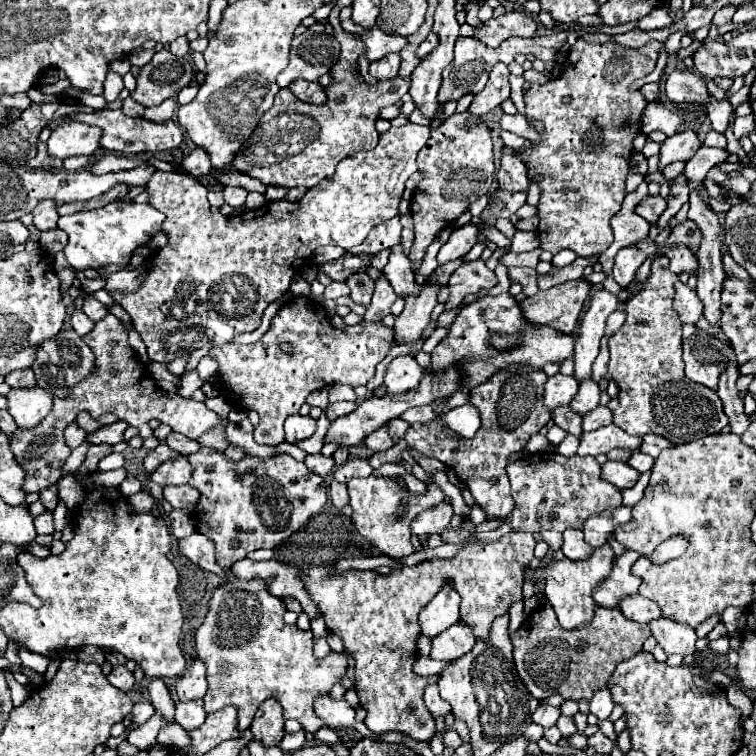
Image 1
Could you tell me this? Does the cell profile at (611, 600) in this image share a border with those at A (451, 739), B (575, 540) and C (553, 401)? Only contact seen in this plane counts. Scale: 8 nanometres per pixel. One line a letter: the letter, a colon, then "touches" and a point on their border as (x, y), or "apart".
A: apart
B: apart
C: apart

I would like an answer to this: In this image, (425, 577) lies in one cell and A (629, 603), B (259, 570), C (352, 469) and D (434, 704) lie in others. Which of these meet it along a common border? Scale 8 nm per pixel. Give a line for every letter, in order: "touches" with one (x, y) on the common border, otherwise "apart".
A: apart
B: touches (309, 593)
C: apart
D: touches (424, 701)

